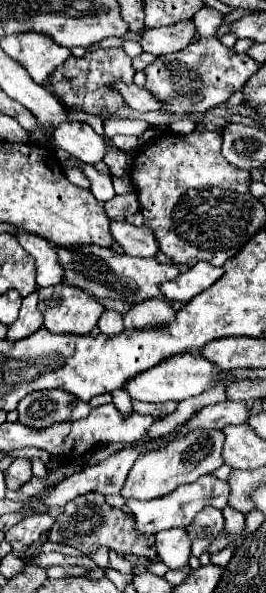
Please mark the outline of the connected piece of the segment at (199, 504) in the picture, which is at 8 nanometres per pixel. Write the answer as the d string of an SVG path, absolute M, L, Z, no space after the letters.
M211 474L201 476L193 484L185 484L181 488L177 488L169 496L161 496L157 500L147 500L147 502L141 502L141 500L137 499L127 500L120 495L120 491L117 494L107 494L106 502L114 508L129 506L133 510L133 516L135 516L135 532L137 534L147 534L147 536L149 534L157 534L161 530L169 530L169 528L187 526L203 506L211 504L211 506L221 510L227 504L227 498L229 498L229 484L223 482L223 480L217 480Z

